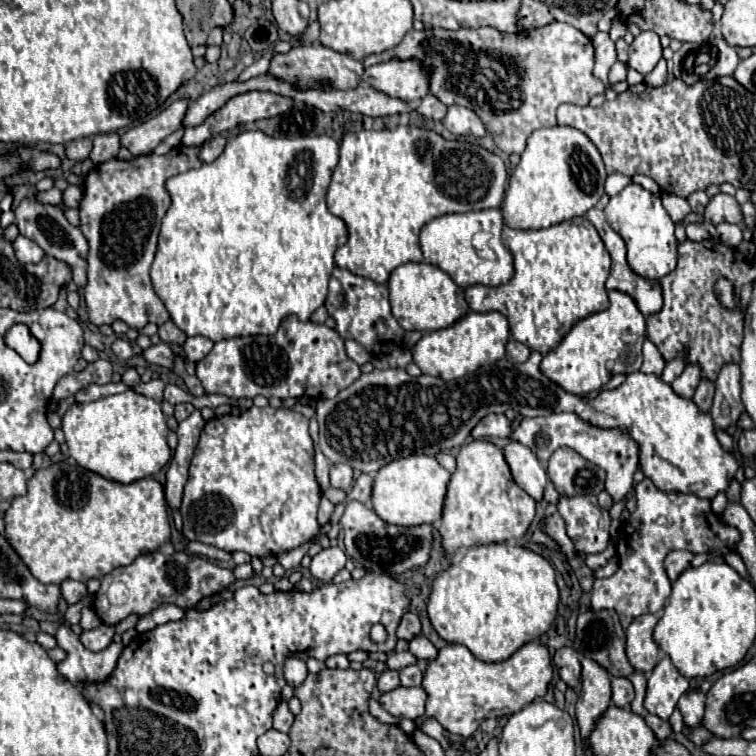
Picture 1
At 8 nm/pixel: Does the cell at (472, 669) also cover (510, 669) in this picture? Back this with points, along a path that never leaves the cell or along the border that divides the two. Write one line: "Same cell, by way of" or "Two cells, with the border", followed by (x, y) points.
Same cell, by way of (491, 673)

